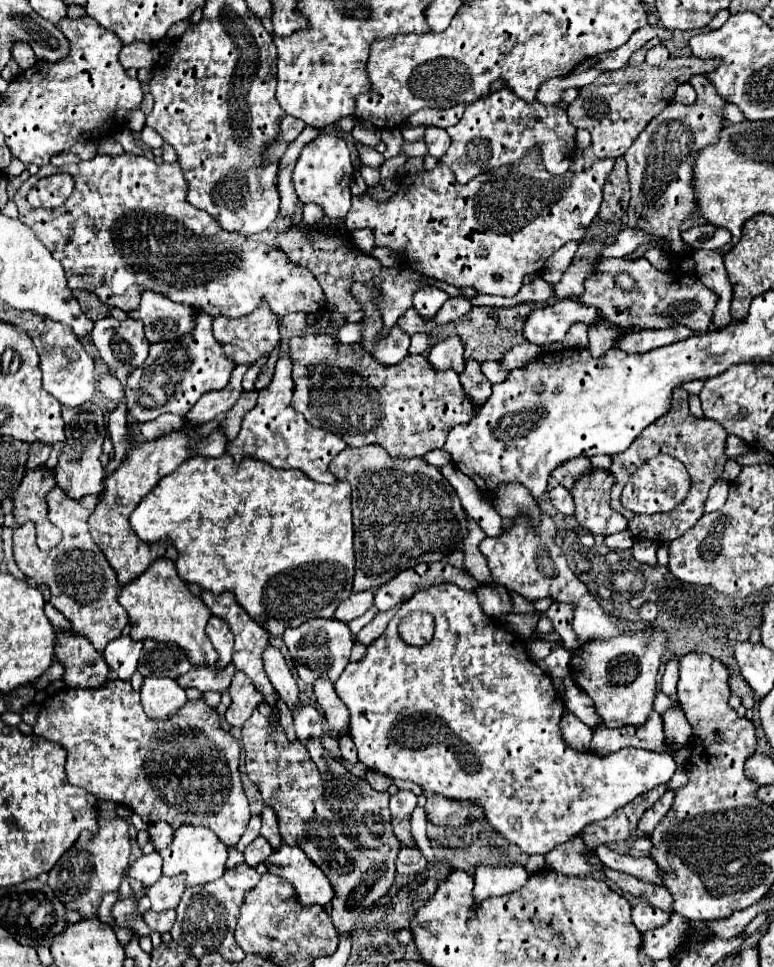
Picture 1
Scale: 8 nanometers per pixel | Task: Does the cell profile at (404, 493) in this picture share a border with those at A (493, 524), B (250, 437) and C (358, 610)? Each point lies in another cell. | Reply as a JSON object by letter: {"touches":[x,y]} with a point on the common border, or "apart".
{"A":{"touches":[456,492]},"B":{"touches":[331,462]},"C":{"touches":[363,590]}}

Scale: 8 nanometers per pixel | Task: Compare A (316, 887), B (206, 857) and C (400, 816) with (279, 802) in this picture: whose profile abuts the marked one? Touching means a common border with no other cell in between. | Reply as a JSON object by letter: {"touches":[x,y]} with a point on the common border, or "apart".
{"A":{"touches":[317,866]},"B":"apart","C":{"touches":[390,823]}}

